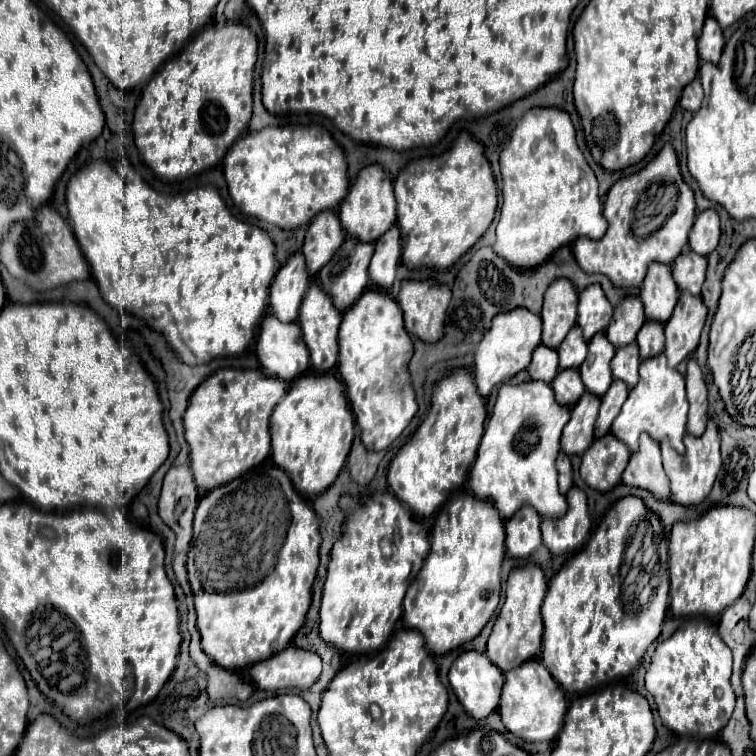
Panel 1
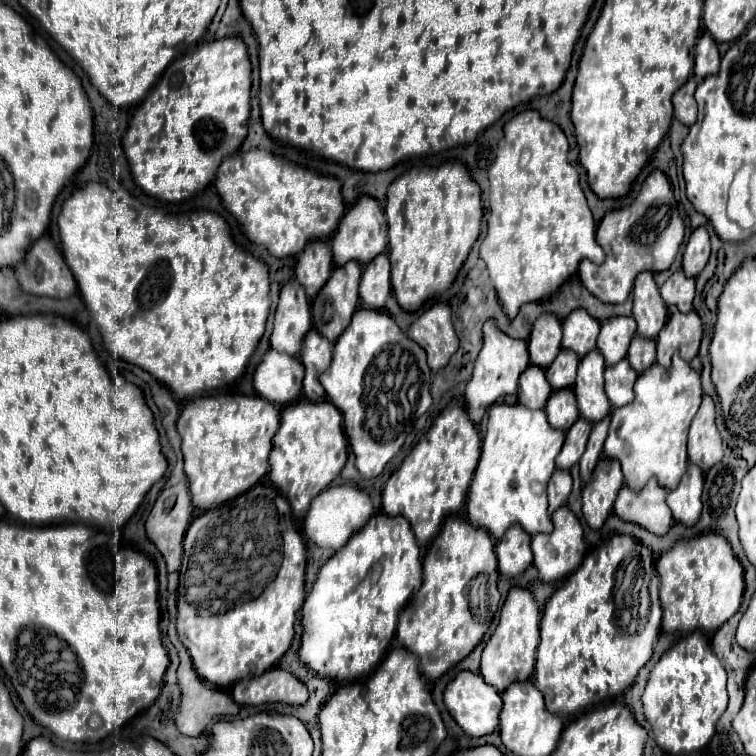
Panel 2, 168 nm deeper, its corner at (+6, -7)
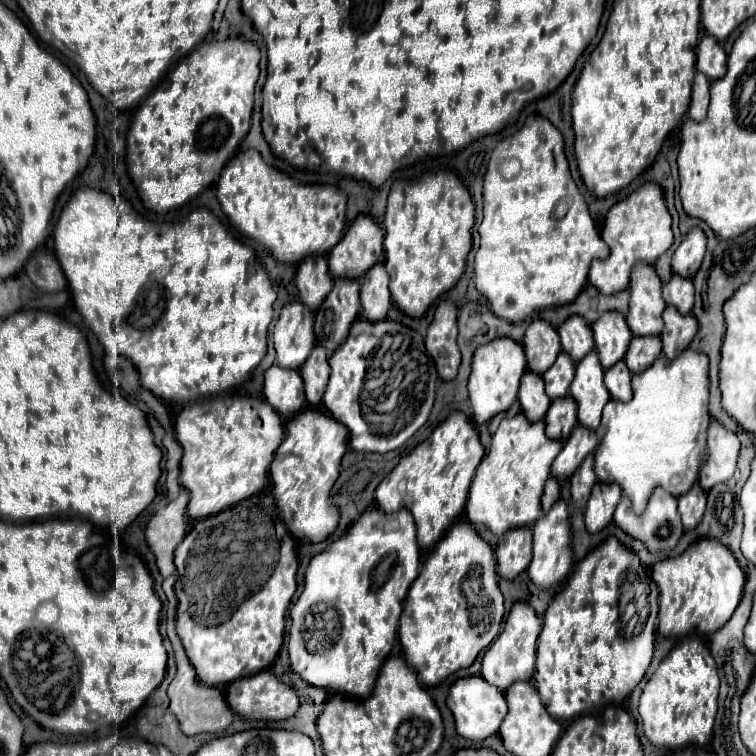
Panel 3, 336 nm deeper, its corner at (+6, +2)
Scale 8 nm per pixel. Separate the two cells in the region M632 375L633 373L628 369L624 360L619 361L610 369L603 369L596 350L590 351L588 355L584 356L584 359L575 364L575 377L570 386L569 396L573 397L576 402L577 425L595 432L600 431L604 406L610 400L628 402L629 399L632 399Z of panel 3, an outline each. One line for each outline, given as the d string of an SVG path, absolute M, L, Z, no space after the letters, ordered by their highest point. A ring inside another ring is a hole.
M592 350L575 364L575 377L569 396L576 402L577 425L600 431L604 406L611 400L604 384L605 369L599 355Z
M624 360L605 370L604 384L610 393L611 400L628 402L632 399L632 375L633 373L628 369Z

